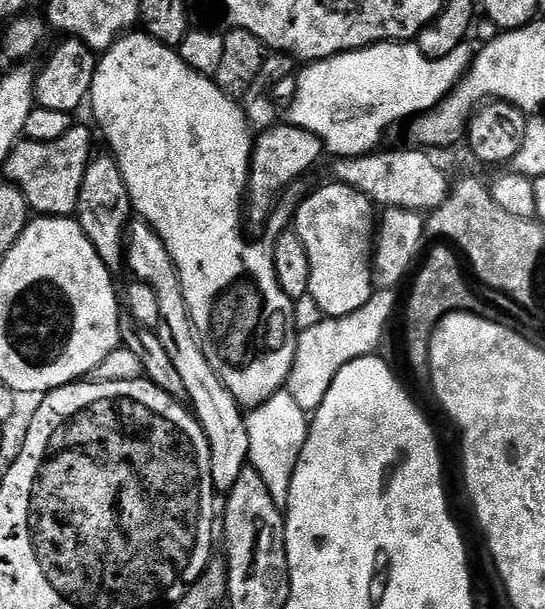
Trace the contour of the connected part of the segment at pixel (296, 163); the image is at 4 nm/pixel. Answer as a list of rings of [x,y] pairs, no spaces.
[[[277,123],[261,130],[253,142],[252,155],[248,168],[248,189],[245,193],[245,220],[263,228],[278,203],[277,199],[286,186],[300,178],[324,153],[321,140],[304,128],[287,123]]]

